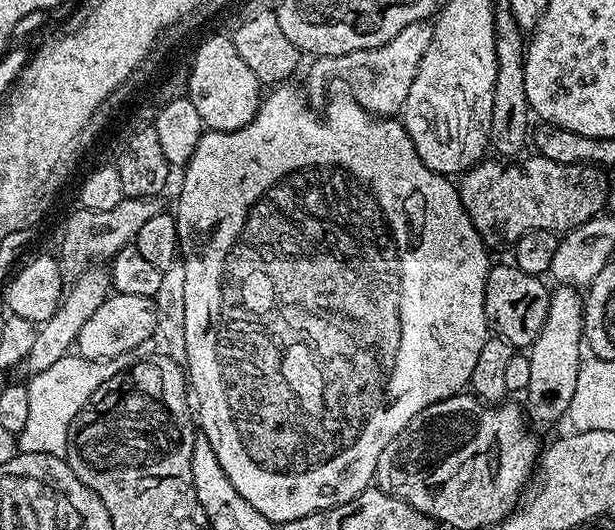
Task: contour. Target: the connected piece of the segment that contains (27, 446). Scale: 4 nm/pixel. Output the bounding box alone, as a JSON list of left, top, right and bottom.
[17,354,121,458]

